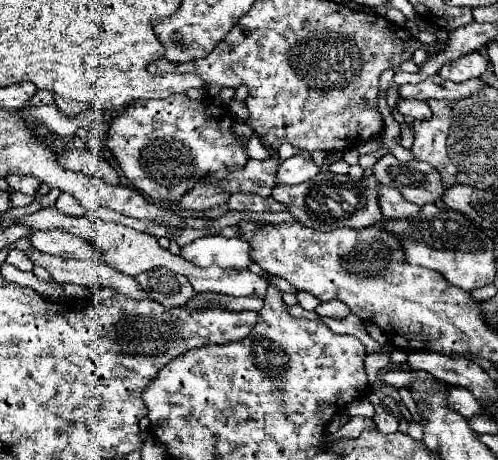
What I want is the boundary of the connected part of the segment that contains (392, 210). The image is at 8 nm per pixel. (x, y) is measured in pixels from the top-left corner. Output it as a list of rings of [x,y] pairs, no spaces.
[[[378,186],[378,204],[384,214],[384,218],[408,218],[418,214],[418,206],[408,202],[396,188]]]

